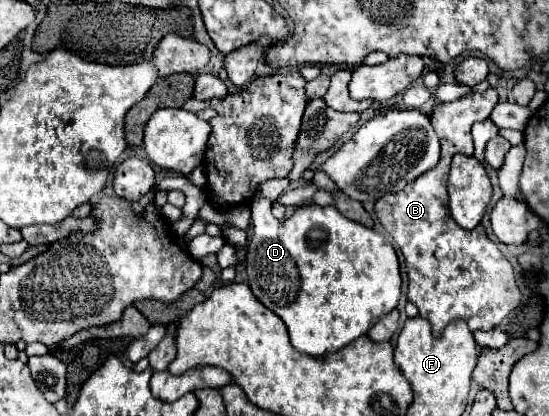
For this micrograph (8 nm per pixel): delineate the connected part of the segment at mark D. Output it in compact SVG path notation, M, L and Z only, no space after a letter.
M264 198L252 200L252 236L248 240L246 274L254 296L274 314L278 314L288 332L292 346L308 356L322 356L348 346L358 336L364 336L370 326L396 308L400 298L400 264L392 244L372 228L356 224L342 216L334 206L306 204L278 224L270 212L272 202Z

